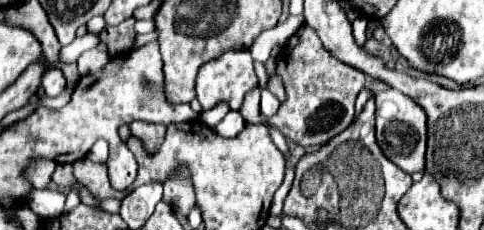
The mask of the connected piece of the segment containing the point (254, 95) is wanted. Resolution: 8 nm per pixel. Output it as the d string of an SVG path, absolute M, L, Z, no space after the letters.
M257 86L253 92L249 92L249 94L245 96L245 102L243 102L241 110L239 110L245 122L251 122L251 124L259 124L259 122L261 122L259 94L261 94L261 86Z

